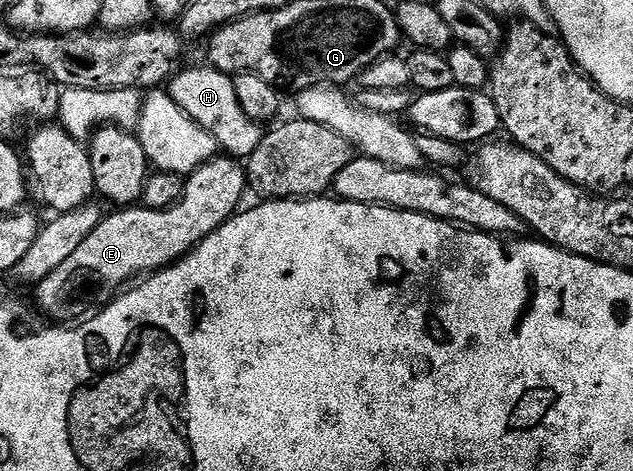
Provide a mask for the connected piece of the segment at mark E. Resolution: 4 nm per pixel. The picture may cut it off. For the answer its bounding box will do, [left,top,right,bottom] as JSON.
[37,155,243,322]

